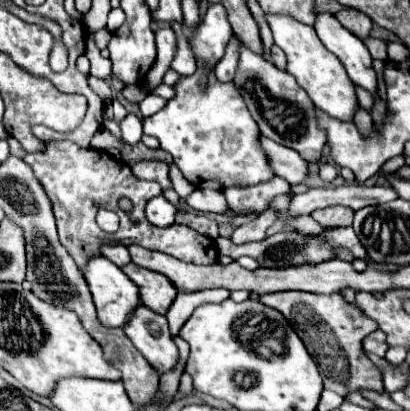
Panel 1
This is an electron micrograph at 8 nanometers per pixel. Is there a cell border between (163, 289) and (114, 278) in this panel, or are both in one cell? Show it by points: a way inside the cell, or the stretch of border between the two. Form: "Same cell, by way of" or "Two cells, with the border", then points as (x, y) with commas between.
Two cells, with the border (122, 268), (122, 271), (138, 286), (143, 306)

